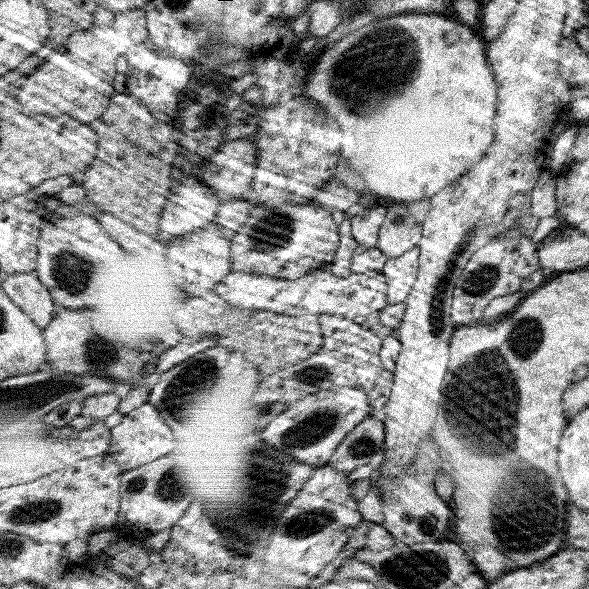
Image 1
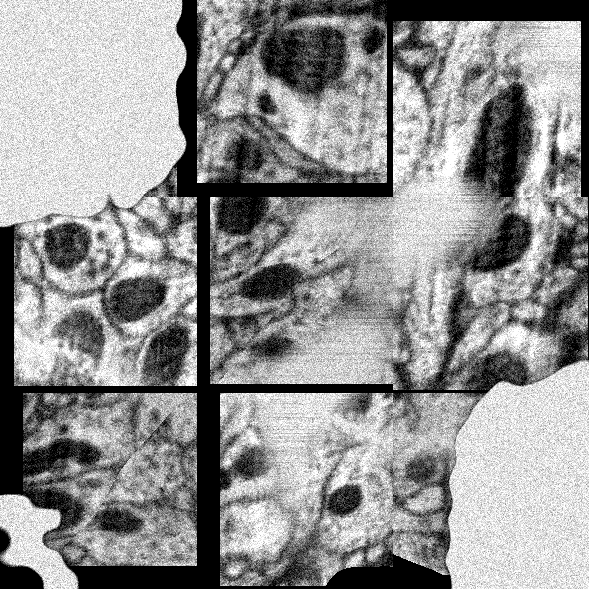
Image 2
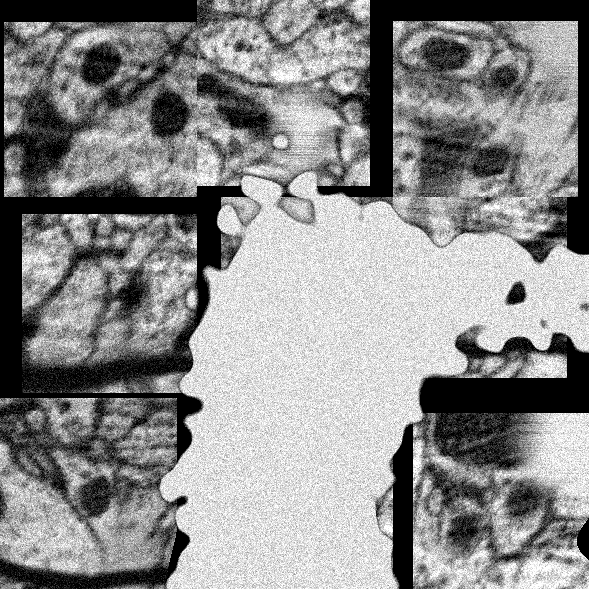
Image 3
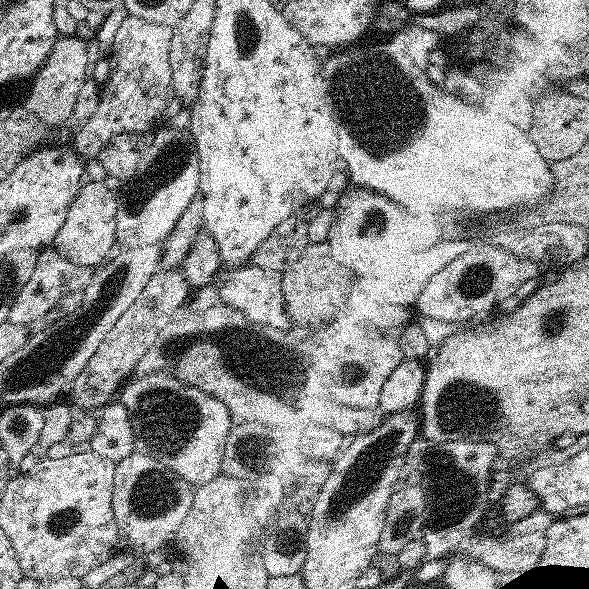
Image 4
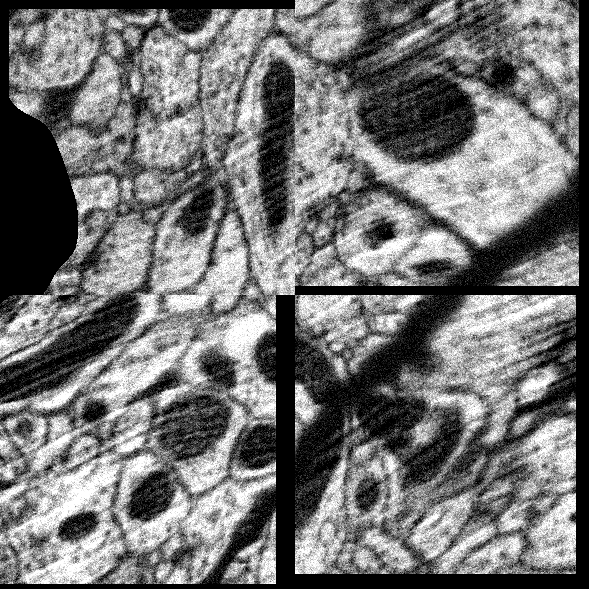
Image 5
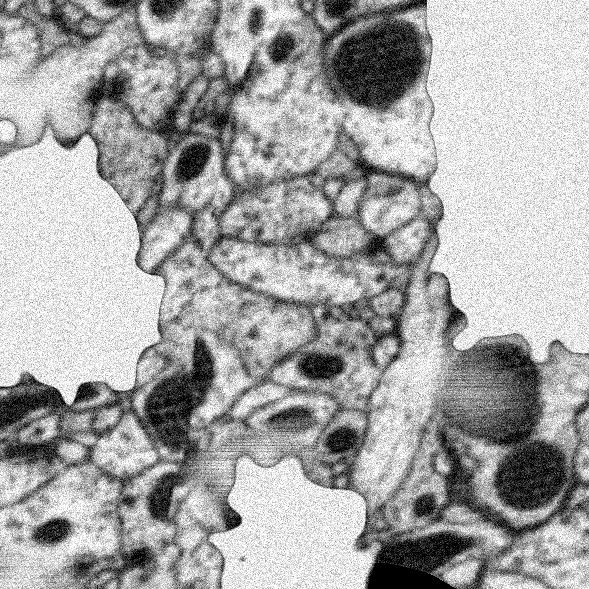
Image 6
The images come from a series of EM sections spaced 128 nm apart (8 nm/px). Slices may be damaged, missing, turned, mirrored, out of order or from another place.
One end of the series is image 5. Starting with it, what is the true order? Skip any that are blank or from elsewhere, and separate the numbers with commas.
5, 4, 3, 6, 1, 2

